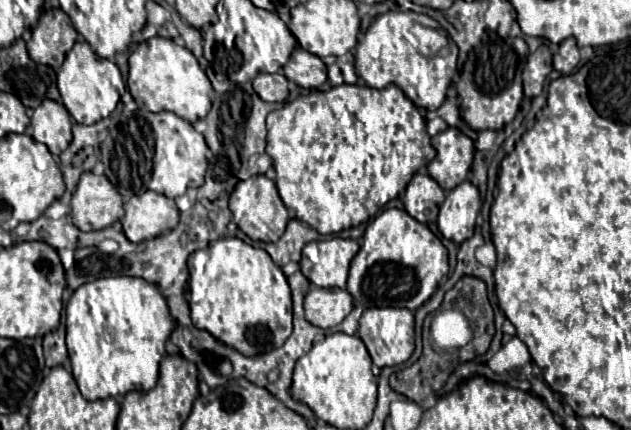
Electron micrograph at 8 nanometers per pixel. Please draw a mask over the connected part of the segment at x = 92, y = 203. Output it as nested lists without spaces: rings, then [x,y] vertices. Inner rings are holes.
[[[92,172],[82,174],[70,208],[72,222],[82,232],[102,230],[124,216],[122,196],[106,176],[96,176]]]

